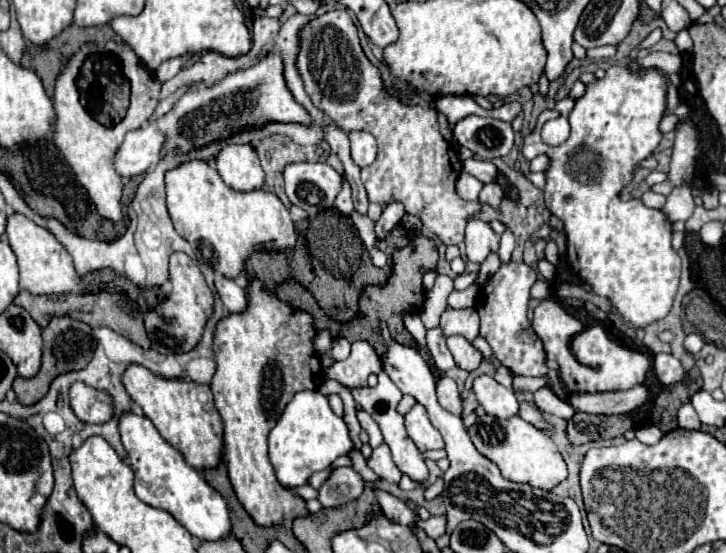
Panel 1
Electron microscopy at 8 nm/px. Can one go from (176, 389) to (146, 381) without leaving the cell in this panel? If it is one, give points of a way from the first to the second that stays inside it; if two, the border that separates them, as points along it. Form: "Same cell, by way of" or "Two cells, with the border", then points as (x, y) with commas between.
Same cell, by way of (161, 386)

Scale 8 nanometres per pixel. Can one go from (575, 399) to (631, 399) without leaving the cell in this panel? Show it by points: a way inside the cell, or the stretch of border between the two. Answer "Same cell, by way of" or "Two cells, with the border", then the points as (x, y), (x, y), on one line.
Same cell, by way of (603, 400)

